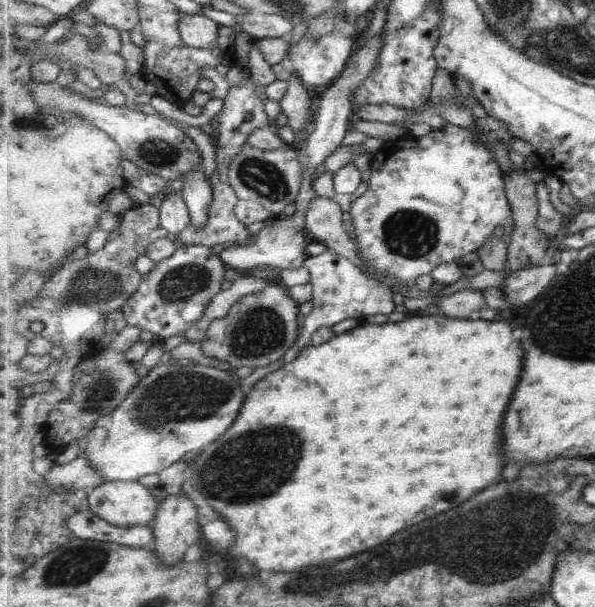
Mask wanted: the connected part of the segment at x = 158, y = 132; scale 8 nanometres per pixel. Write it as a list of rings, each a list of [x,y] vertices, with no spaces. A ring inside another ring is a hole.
[[[31,80],[28,87],[34,95],[34,100],[42,109],[60,109],[80,115],[95,123],[103,131],[107,131],[113,139],[120,144],[127,159],[134,161],[139,167],[150,171],[150,174],[160,175],[167,182],[173,179],[184,181],[189,173],[196,170],[201,163],[201,152],[195,141],[187,136],[183,129],[176,127],[155,114],[147,114],[140,109],[129,109],[125,106],[115,106],[104,103],[103,100],[94,99],[92,96],[83,96],[73,91],[69,86],[61,86],[57,82],[43,83]]]

